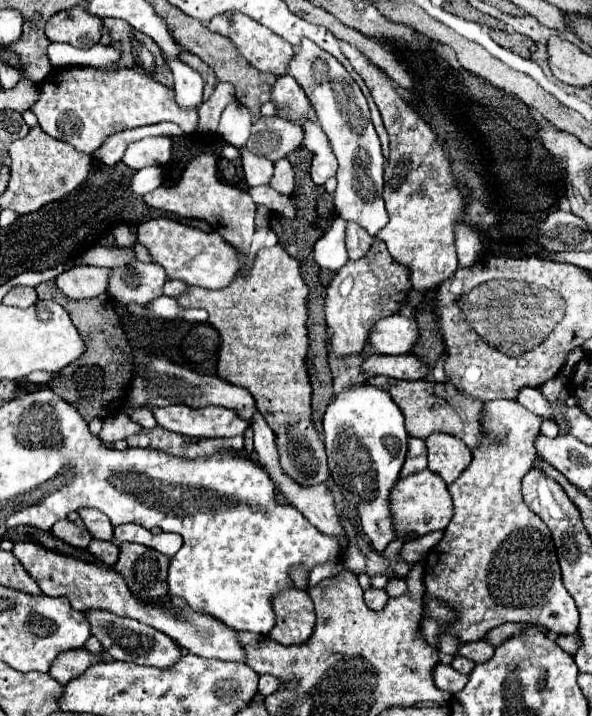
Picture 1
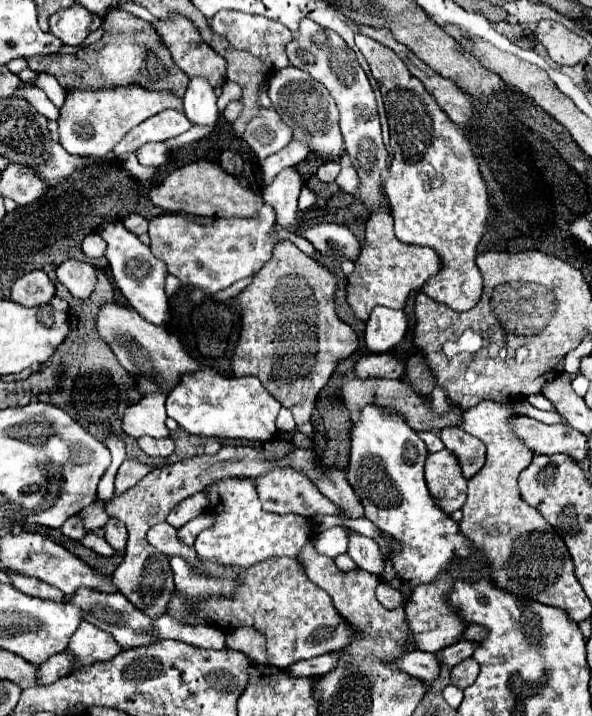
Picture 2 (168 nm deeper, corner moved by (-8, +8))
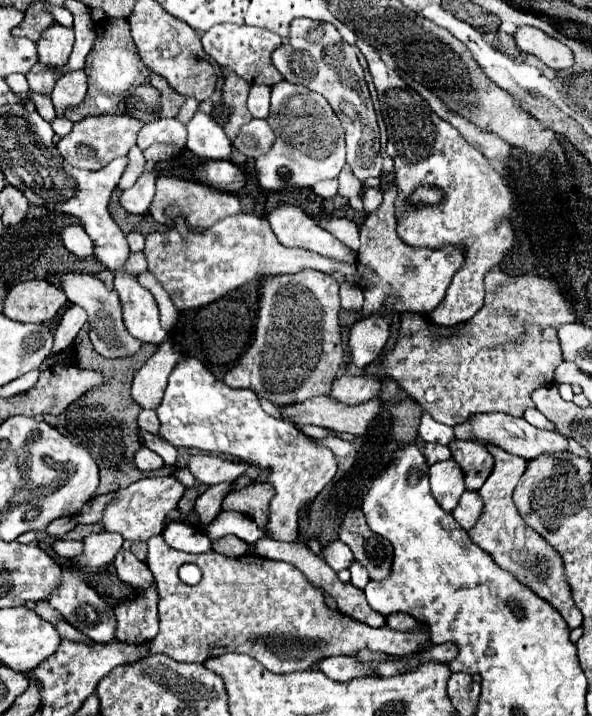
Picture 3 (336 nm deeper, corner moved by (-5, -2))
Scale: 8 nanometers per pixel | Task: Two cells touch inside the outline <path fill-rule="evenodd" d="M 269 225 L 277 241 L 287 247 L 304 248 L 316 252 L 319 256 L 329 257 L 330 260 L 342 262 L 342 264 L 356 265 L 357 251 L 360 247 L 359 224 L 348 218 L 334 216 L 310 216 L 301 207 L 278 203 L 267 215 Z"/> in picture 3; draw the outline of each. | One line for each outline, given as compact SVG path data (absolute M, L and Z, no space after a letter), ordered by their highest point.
M278 203L275 205L270 213L267 215L269 225L273 229L273 234L277 237L277 241L287 247L304 248L316 252L319 256L329 257L330 260L342 262L342 264L356 265L357 251L350 249L341 240L337 240L324 228L320 228L312 216L305 213L301 207L287 204Z
M312 216L312 220L329 232L337 240L341 240L352 250L358 251L360 247L360 227L359 224L348 220L348 218L334 216Z

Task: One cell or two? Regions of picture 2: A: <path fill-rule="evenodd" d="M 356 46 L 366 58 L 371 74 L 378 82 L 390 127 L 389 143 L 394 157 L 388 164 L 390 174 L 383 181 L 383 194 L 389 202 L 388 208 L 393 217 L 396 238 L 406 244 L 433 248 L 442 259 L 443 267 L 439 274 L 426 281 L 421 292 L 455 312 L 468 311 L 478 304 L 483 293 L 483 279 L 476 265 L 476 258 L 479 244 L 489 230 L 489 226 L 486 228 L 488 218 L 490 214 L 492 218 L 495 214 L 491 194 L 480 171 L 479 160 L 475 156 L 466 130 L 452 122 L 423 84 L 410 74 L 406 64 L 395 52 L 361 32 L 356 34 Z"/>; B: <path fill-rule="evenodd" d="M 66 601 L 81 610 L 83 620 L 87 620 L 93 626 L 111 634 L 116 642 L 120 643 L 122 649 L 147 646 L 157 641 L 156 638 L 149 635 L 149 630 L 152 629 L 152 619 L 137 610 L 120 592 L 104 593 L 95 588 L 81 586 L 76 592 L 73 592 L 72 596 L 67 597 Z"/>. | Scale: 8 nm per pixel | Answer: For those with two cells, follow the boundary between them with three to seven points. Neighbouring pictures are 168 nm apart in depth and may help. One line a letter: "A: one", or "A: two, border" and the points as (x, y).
A: one
B: one

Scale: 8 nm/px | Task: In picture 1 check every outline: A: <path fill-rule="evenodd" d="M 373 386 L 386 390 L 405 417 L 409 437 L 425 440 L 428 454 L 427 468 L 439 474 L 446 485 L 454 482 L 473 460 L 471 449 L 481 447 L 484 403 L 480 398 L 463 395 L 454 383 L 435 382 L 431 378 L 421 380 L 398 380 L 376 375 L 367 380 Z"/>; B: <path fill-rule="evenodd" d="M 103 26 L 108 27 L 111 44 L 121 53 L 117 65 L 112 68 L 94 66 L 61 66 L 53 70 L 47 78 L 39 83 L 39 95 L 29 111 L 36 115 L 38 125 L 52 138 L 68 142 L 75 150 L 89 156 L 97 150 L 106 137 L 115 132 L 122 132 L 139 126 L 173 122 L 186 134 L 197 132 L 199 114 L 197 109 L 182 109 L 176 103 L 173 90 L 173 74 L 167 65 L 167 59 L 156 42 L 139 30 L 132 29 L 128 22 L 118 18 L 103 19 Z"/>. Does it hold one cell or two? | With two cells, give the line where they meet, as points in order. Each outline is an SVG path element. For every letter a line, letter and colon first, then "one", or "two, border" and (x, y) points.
A: two, border (425, 440), (434, 432), (445, 432), (459, 437), (471, 448)
B: two, border (116, 66), (134, 67), (149, 75), (155, 81), (159, 81), (172, 89)

